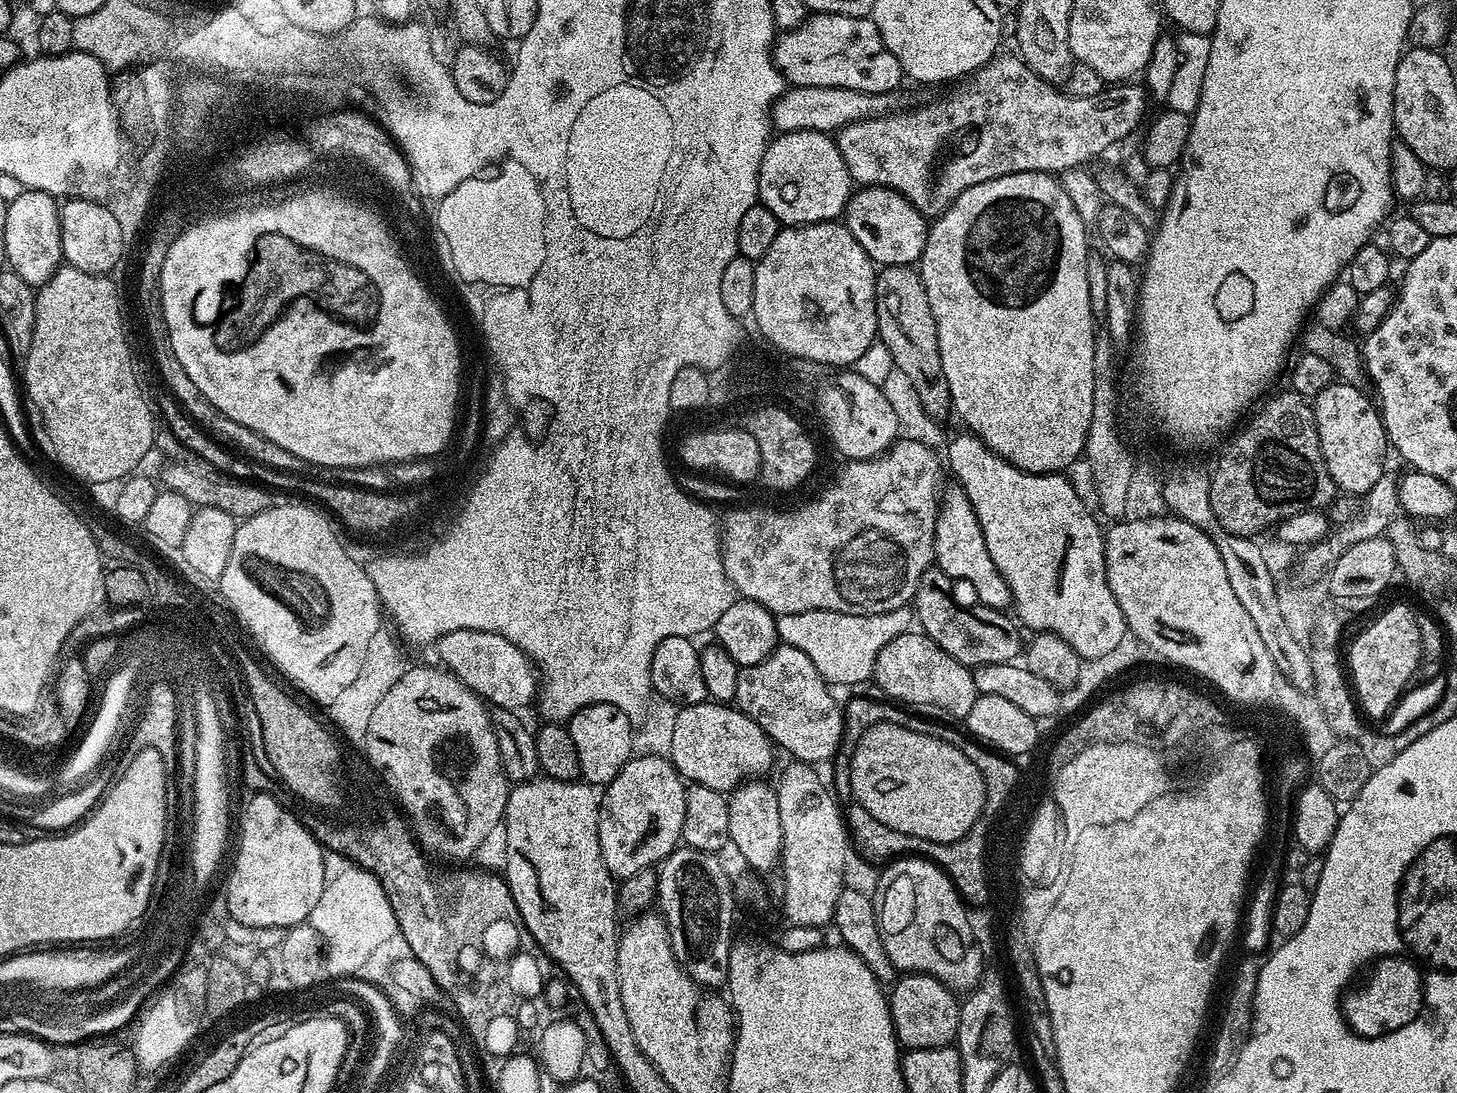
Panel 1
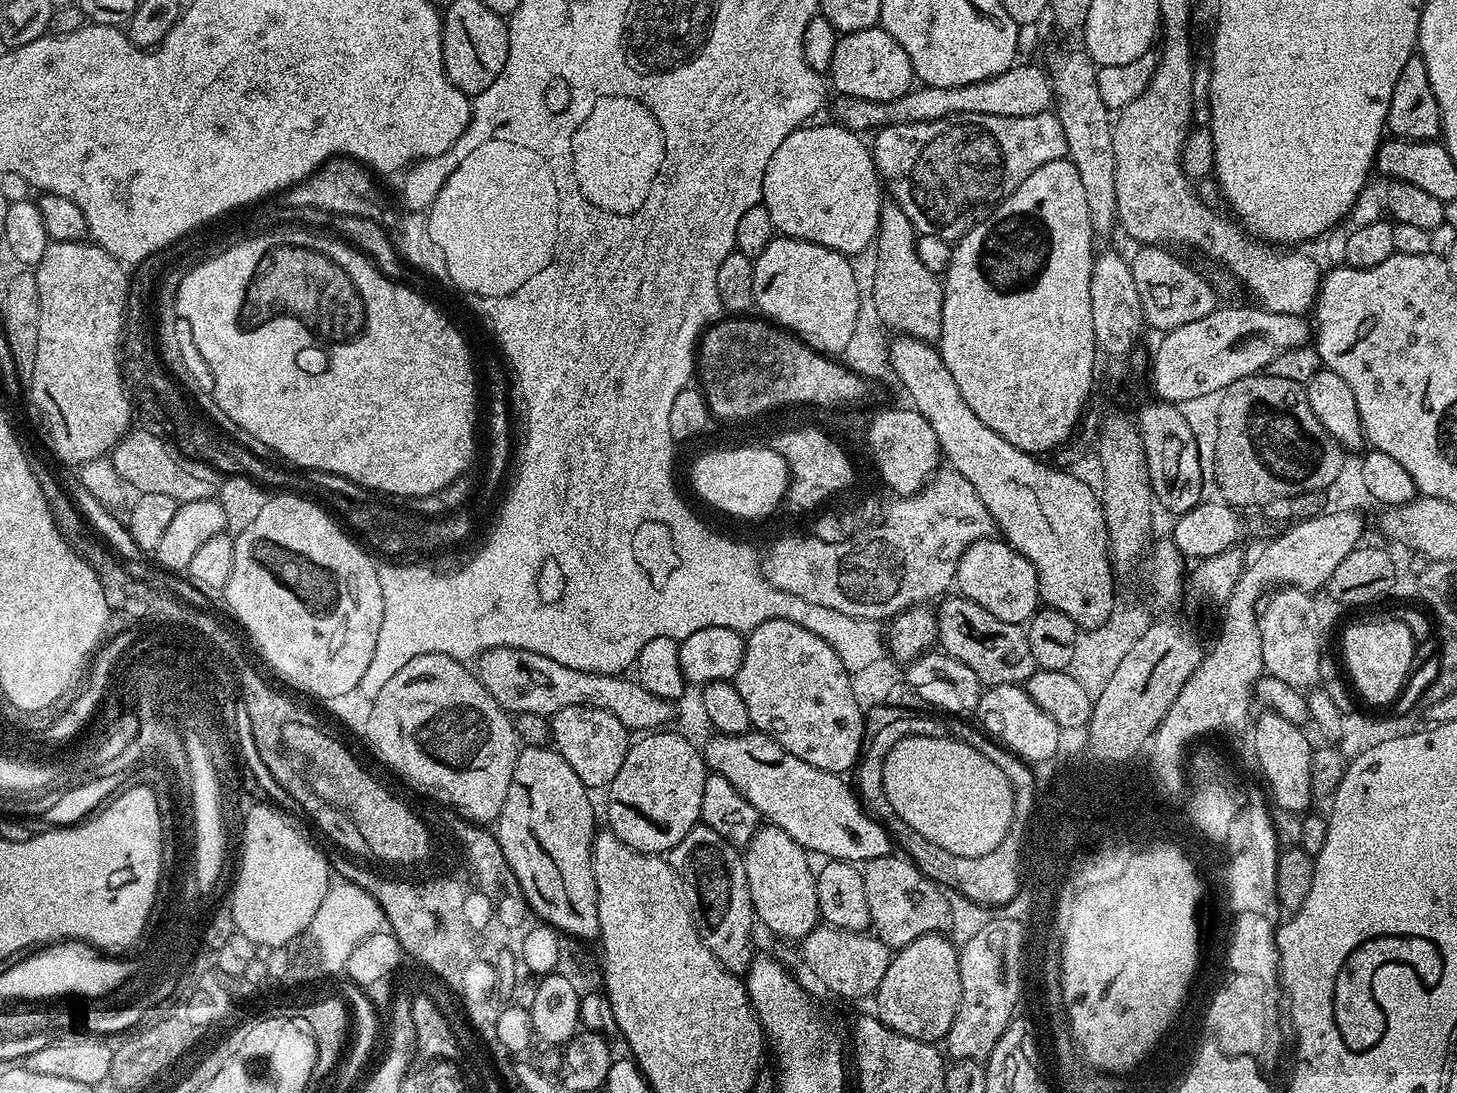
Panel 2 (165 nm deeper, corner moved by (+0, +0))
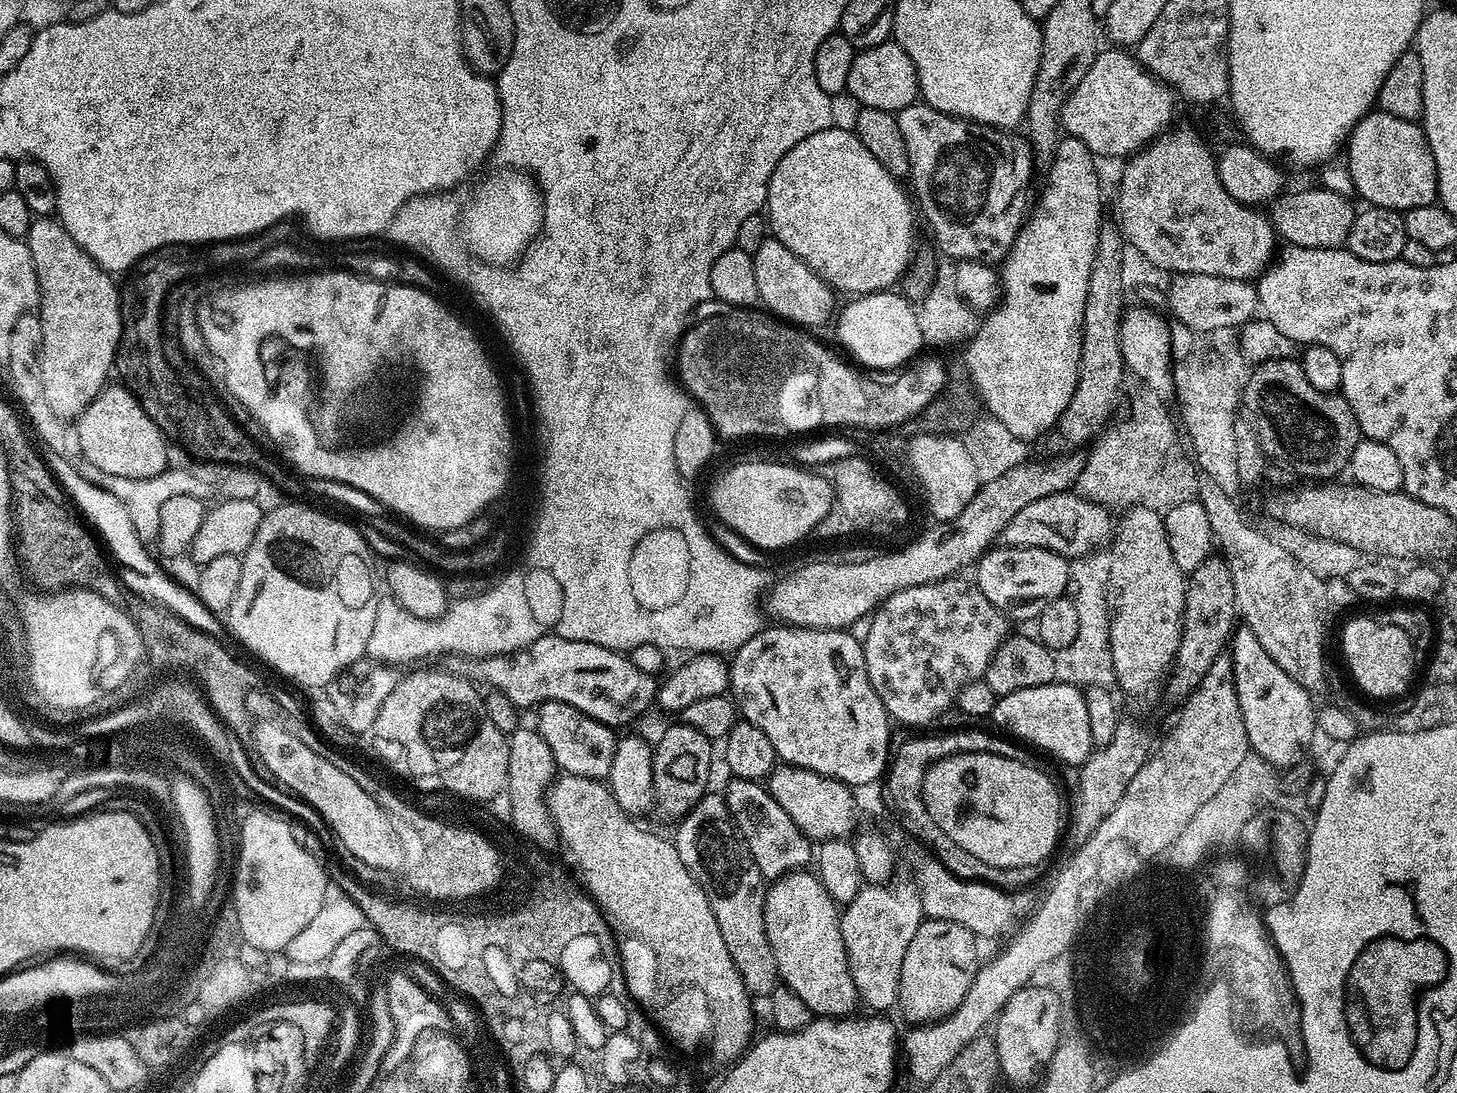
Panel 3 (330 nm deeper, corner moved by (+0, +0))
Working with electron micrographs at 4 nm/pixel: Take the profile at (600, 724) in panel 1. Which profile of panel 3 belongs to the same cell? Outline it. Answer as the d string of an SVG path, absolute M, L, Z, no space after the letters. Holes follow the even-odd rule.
M548 700L535 709L534 715L534 727L546 746L550 746L550 754L554 754L557 769L561 773L598 781L603 781L610 774L618 739L613 729L590 718L590 714L582 714L582 710L566 702Z

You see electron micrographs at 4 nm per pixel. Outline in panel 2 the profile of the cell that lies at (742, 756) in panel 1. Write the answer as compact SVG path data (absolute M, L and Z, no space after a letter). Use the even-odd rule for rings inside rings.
M749 730L741 736L725 736L723 734L713 735L713 740L708 745L703 745L702 753L704 762L715 775L726 778L750 806L760 813L767 823L778 826L794 838L809 853L824 856L828 860L847 860L849 862L867 862L874 858L891 856L894 852L894 841L884 829L879 820L872 819L868 815L863 803L858 799L857 793L853 791L844 781L845 777L833 774L810 766L810 762L802 762L790 750L783 748L776 740L772 740L765 732Z

